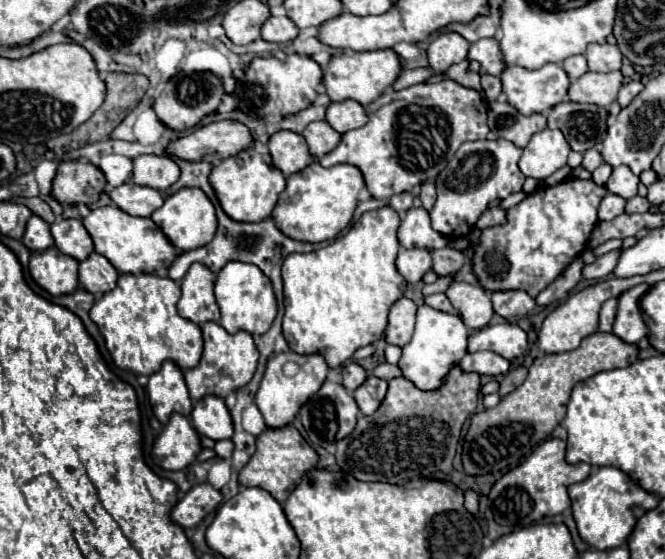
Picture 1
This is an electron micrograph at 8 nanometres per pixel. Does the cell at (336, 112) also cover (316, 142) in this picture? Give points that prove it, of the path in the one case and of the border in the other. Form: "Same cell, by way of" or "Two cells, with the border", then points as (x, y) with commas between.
Two cells, with the border (324, 121), (327, 124), (329, 124), (329, 126), (333, 128), (334, 131), (337, 131), (339, 132), (339, 134), (342, 135)

